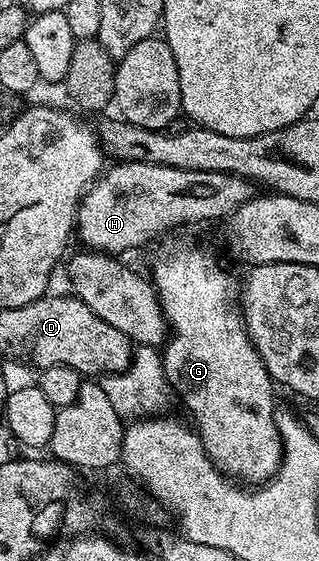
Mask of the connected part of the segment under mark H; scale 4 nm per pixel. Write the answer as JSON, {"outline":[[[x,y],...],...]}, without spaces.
{"outline":[[[118,162],[117,167],[106,170],[97,176],[96,181],[90,185],[89,190],[81,199],[77,207],[77,222],[75,235],[82,239],[86,248],[120,256],[121,251],[133,251],[152,239],[160,240],[168,236],[172,227],[181,227],[184,223],[209,223],[212,219],[224,220],[244,205],[250,203],[255,197],[254,184],[248,179],[219,173],[218,171],[192,171],[179,169],[171,165],[158,163],[126,163]]]}

